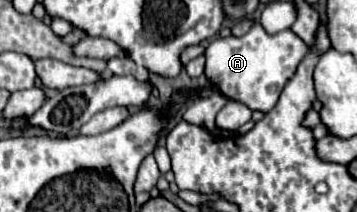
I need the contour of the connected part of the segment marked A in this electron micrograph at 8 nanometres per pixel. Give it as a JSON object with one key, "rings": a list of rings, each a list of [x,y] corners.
{"rings":[[[254,24],[248,34],[234,38],[216,38],[206,48],[206,78],[228,98],[246,104],[250,110],[268,112],[278,102],[286,82],[294,76],[306,56],[308,46],[292,30],[268,34],[262,24]]]}

